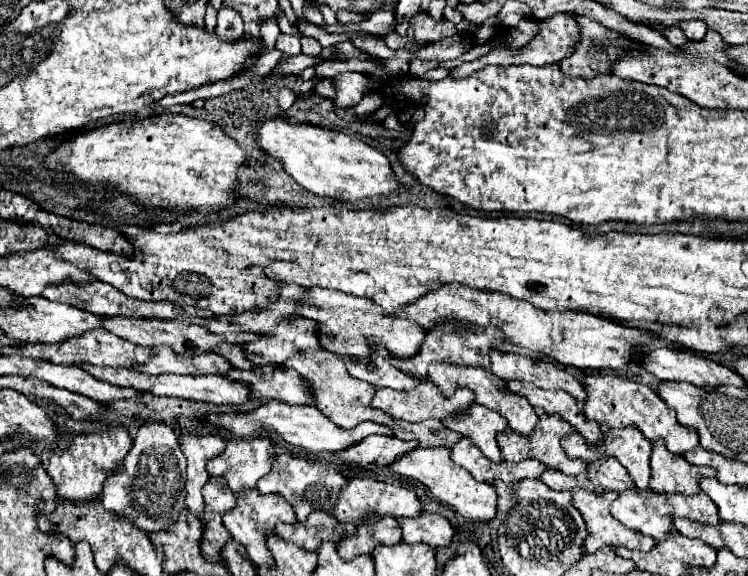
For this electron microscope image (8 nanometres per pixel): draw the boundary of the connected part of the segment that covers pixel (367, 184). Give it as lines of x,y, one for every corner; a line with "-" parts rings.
265,119
261,129
257,129
257,141
261,149
285,165
285,171
301,187
319,197
363,201
379,195
391,195
401,189
385,153
345,133
317,125
293,125
285,119

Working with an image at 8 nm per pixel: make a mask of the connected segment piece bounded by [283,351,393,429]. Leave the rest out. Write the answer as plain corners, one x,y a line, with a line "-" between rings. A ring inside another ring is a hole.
301,351
293,359
285,361
283,367
299,371
305,379
311,381
311,387
313,387
313,393
315,393
315,407
321,409
321,413
327,415
331,421
335,421
335,425
339,425
343,429
355,427
363,421
377,421
377,423
383,423
387,427
393,425
393,419
389,415
371,407
371,401
377,387
351,377
345,369
345,363
339,361
337,357
333,357
331,353

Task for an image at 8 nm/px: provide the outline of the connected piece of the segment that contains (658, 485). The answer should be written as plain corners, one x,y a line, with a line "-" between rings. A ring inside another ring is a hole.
663,441
653,443
651,453
651,489
657,493
681,493
681,495
697,495
701,493
699,481
707,477
715,477
717,471
709,467
689,465
679,455
673,455

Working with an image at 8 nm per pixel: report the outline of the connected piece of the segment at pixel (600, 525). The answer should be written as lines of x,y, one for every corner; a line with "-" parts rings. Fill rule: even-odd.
573,489
573,503
581,511
591,537
585,541
587,553
595,553
595,549
601,549
601,545
609,547
627,547
627,549
637,549
643,553
649,553
657,541
653,537
645,537
637,531
625,529
611,513
611,503
619,495
613,491
607,493
593,493
593,491
583,491
583,489

